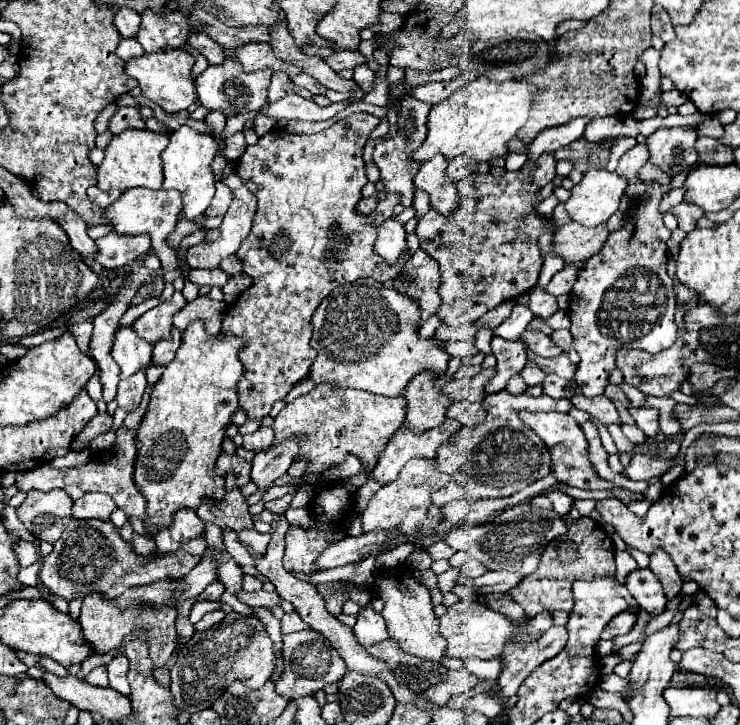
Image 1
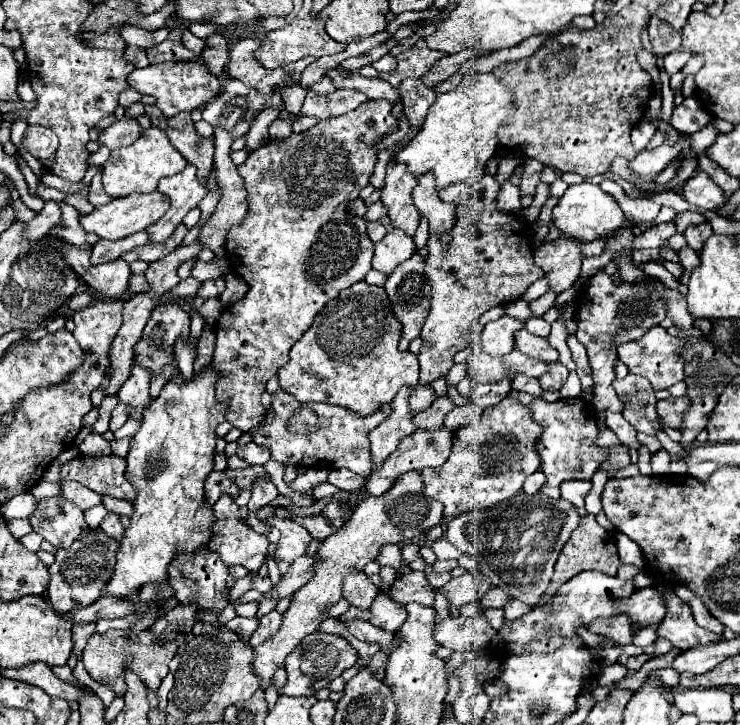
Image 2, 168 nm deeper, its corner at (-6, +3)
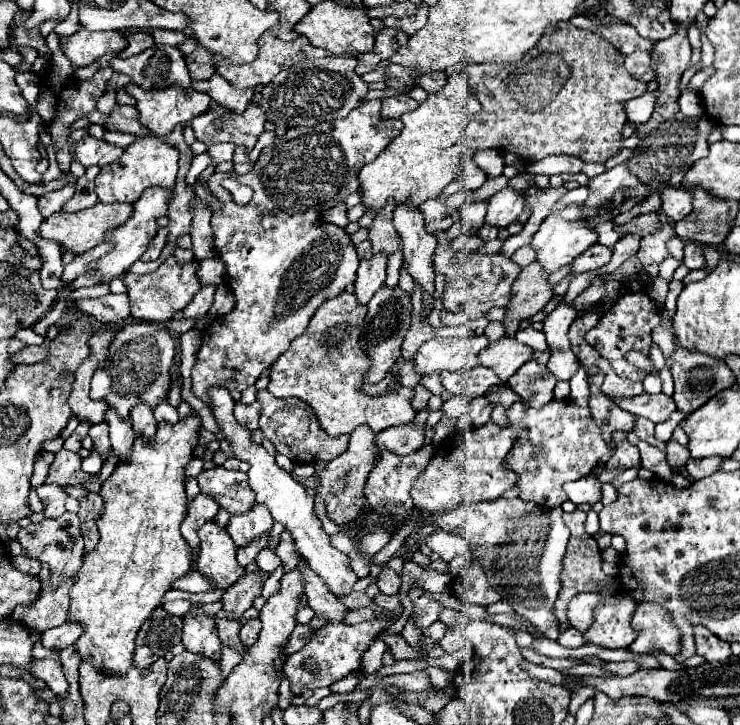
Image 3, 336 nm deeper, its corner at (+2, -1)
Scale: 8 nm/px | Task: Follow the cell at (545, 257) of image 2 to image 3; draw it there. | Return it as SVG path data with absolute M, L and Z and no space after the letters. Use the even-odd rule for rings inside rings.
M532 262L530 266L526 266L512 284L512 300L508 302L502 320L506 336L514 338L520 330L520 322L540 312L548 304L552 294L554 292L548 286L548 274L540 268L540 264Z

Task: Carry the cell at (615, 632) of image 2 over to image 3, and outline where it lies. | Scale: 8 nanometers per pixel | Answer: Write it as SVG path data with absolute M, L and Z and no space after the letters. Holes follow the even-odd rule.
M566 628L566 632L560 634L560 644L566 648L578 648L584 642L584 636L576 628Z

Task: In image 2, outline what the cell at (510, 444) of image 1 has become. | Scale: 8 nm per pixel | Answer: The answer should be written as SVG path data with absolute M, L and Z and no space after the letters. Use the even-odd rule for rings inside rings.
M510 396L486 408L484 418L454 432L450 458L440 468L426 468L422 472L424 494L444 504L446 518L454 518L472 508L492 508L520 494L524 480L540 470L535 443L542 434L542 426L532 420L532 412L530 416L522 414L522 408L524 406Z

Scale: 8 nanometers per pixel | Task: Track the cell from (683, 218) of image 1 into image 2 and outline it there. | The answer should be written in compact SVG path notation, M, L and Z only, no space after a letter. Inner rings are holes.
M690 224L690 226L686 228L686 232L684 232L688 246L694 248L696 252L702 250L702 244L704 244L704 240L706 240L710 234L712 234L712 226L710 226L710 224Z

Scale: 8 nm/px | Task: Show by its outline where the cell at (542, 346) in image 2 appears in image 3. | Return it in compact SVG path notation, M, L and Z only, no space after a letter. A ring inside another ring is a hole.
M500 338L480 352L480 366L492 368L502 384L528 360L532 360L532 350L516 338Z

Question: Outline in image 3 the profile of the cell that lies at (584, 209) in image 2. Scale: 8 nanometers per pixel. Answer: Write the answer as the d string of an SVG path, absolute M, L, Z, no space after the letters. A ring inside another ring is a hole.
M576 204L560 210L560 212L552 212L540 226L540 230L532 236L530 246L536 250L536 262L550 274L566 264L570 264L576 256L580 256L586 248L590 248L592 244L596 244L596 232L592 228L586 226L586 222L580 220L580 208Z

